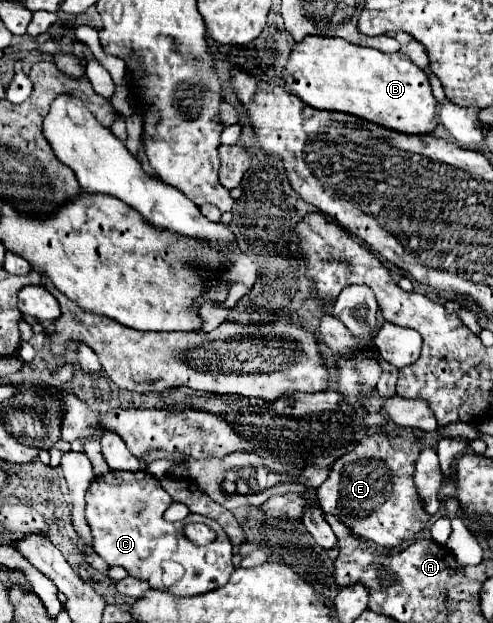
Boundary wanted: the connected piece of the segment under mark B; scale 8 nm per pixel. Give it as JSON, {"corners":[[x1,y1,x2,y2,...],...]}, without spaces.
{"corners":[[306,35,302,41,294,43,288,63,282,71,282,79,284,79,284,87,290,93,294,93,304,103,316,109,352,113,356,117,380,123,388,129,402,131,402,133,418,133,418,135,432,133,438,125,438,115,436,115,438,103,434,101,434,95,430,91,428,77,402,53,382,53,378,49,354,45,342,37]]}

